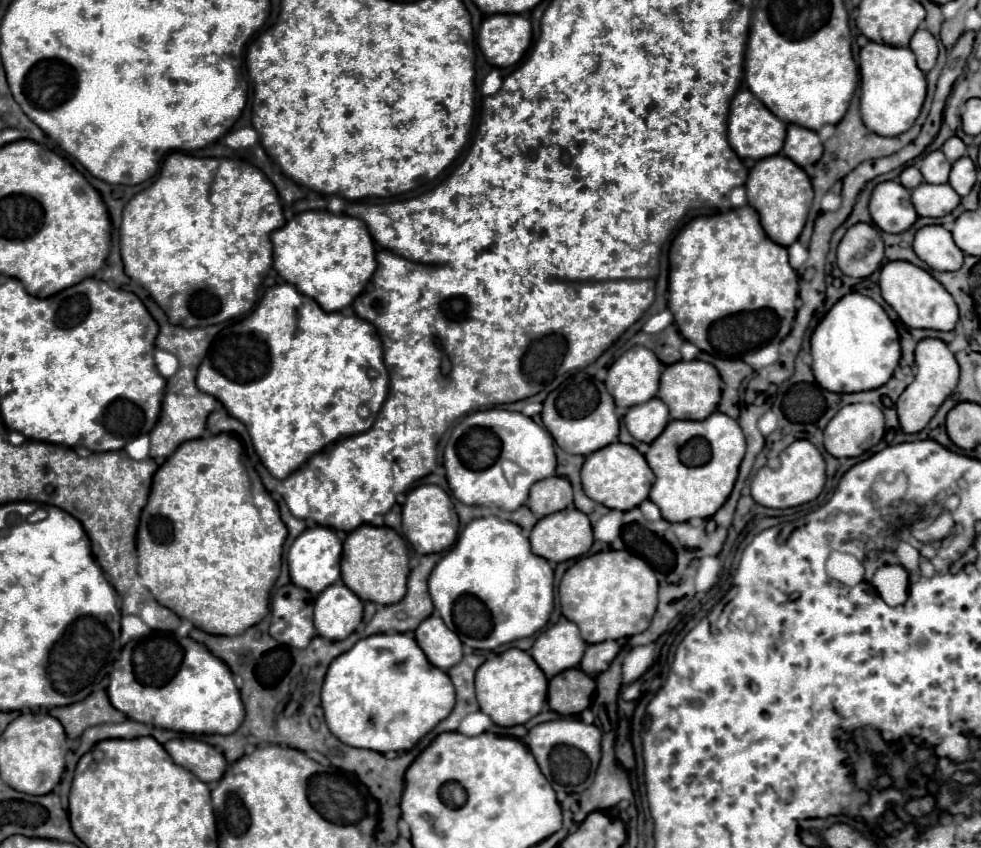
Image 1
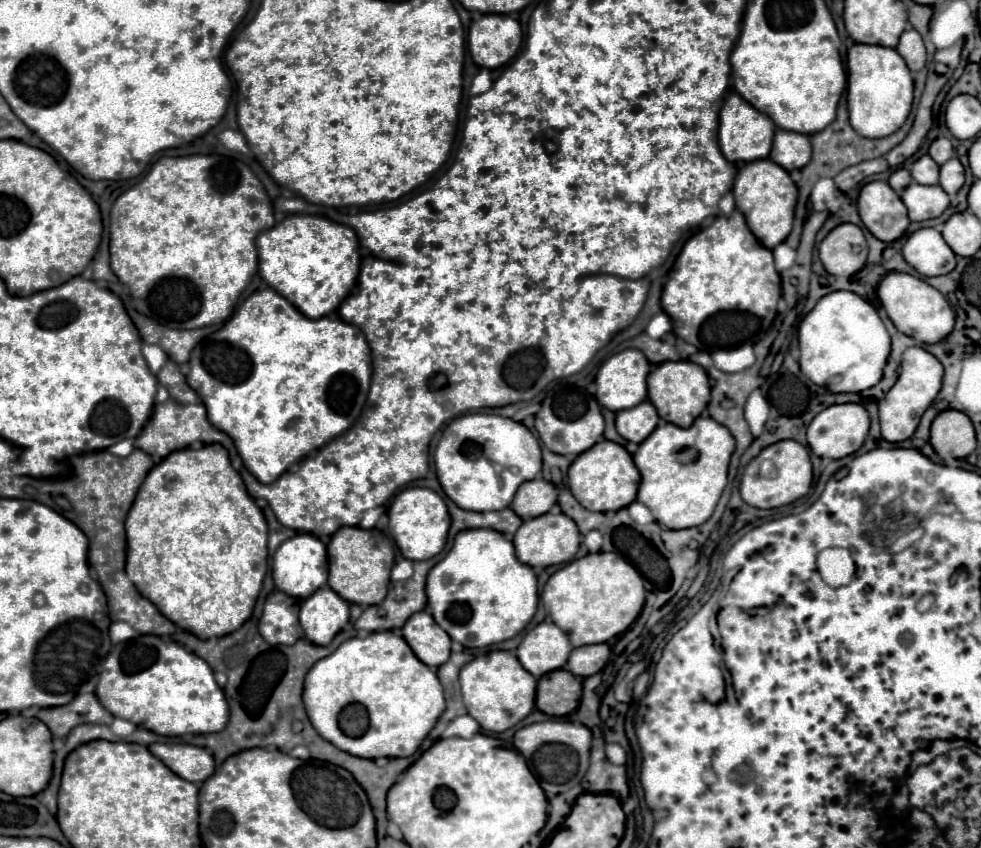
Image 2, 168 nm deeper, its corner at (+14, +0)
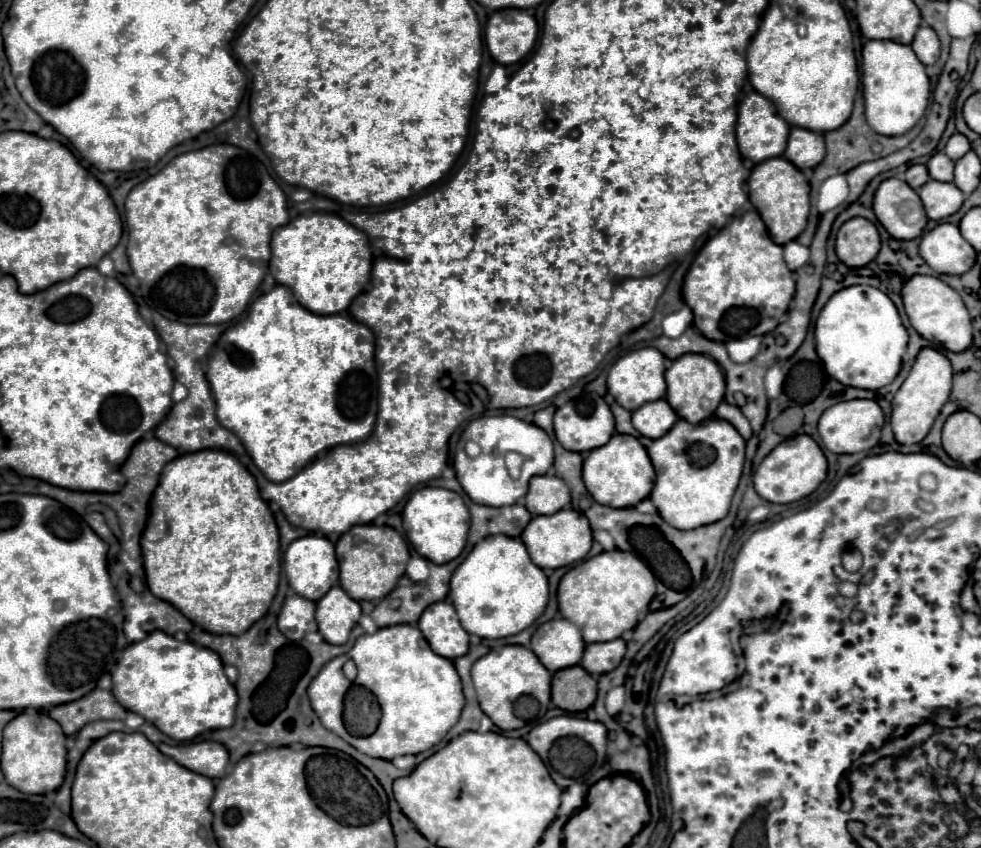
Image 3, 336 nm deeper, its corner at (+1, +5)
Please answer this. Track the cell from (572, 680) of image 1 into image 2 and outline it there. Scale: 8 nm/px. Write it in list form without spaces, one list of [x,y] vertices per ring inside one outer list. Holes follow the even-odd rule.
[[[554,670],[552,674],[544,674],[544,676],[562,676],[558,678],[556,682],[548,680],[548,678],[542,678],[540,684],[538,684],[538,692],[536,692],[536,706],[540,712],[548,714],[548,716],[566,716],[570,712],[574,712],[578,708],[578,702],[580,702],[580,694],[582,694],[582,684],[580,680],[576,678],[576,682],[568,676],[574,676],[570,674],[568,670]]]

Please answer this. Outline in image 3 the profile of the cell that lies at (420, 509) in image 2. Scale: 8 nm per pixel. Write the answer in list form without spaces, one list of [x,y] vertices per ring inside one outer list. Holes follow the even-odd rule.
[[[423,487],[411,493],[411,497],[405,503],[403,529],[419,555],[423,555],[433,563],[447,563],[455,559],[467,543],[469,511],[461,495],[457,495],[455,491],[441,489],[441,487]]]

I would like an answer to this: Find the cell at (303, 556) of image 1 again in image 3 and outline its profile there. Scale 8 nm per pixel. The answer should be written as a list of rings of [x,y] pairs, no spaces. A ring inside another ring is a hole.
[[[305,535],[301,539],[295,539],[285,551],[283,567],[285,567],[285,575],[287,575],[287,581],[289,581],[291,589],[297,595],[301,595],[305,599],[311,599],[311,601],[319,601],[339,581],[335,547],[327,537]]]

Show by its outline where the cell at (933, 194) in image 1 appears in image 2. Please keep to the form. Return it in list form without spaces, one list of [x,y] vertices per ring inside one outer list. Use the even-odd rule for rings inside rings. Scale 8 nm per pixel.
[[[912,182],[908,190],[904,190],[902,202],[908,208],[910,220],[936,218],[950,206],[950,198],[940,186],[922,186],[918,182]]]

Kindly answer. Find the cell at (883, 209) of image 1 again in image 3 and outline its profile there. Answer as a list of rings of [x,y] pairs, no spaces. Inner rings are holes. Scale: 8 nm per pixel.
[[[885,179],[875,191],[873,211],[877,221],[895,239],[915,239],[927,225],[919,195],[901,179]]]

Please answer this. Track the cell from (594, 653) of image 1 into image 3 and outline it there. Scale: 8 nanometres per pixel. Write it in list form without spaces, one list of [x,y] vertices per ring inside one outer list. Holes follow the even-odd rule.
[[[613,639],[607,643],[589,643],[585,647],[581,667],[587,669],[591,675],[603,675],[613,671],[625,655],[625,641]]]

